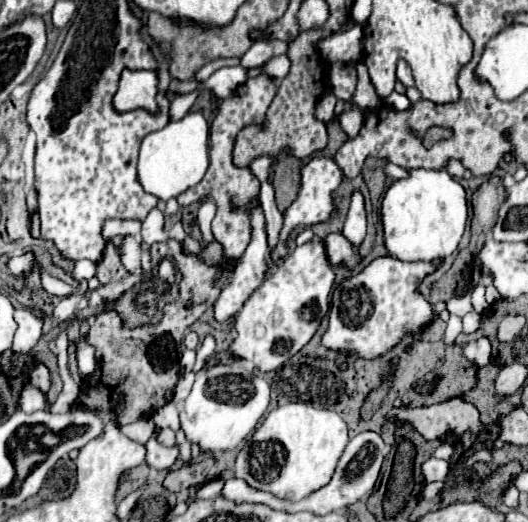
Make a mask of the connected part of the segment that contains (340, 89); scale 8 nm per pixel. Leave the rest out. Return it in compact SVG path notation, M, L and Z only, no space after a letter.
M331 63L329 83L331 83L333 94L339 100L349 101L357 85L355 63Z

